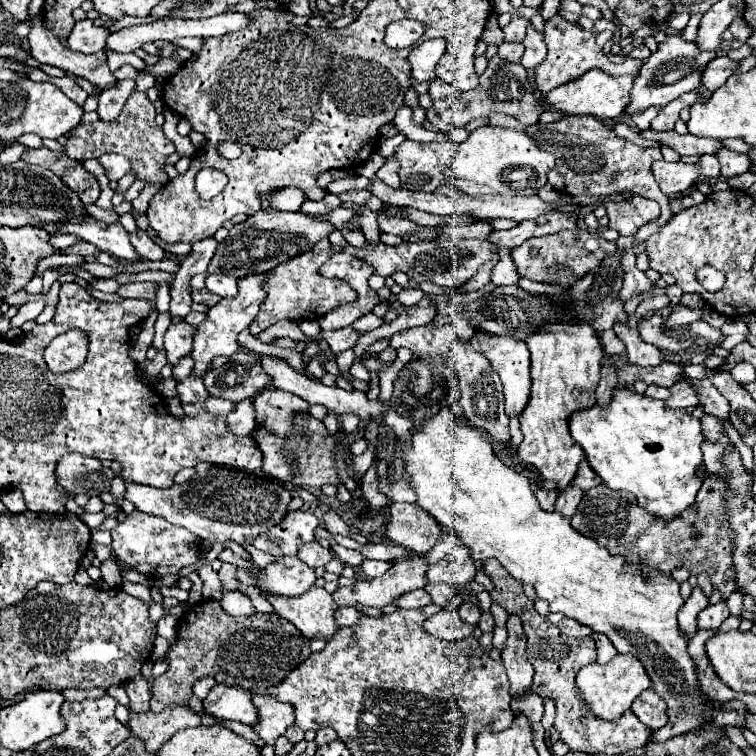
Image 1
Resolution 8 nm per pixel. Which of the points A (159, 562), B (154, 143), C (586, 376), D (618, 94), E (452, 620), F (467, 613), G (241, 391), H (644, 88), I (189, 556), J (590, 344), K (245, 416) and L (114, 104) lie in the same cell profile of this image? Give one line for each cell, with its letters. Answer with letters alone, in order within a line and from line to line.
A I
B
C J
D
E
F
G
H
K
L

